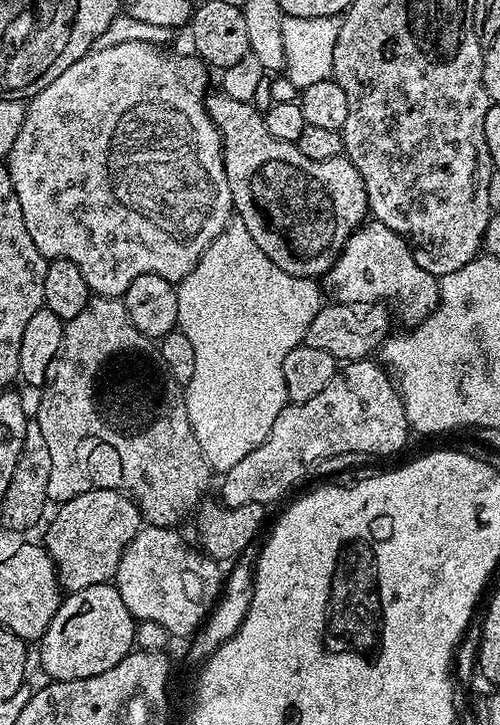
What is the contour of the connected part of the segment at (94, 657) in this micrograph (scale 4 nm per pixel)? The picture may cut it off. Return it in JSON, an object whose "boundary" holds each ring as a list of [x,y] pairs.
{"boundary":[[[115,583],[99,584],[98,586],[86,586],[77,592],[69,592],[60,601],[60,608],[54,614],[50,626],[40,637],[40,664],[48,675],[49,681],[77,680],[78,678],[90,678],[94,674],[102,674],[102,670],[110,670],[110,666],[118,666],[122,658],[133,651],[136,642],[136,617],[126,610],[122,602],[122,594],[118,594]]]}

